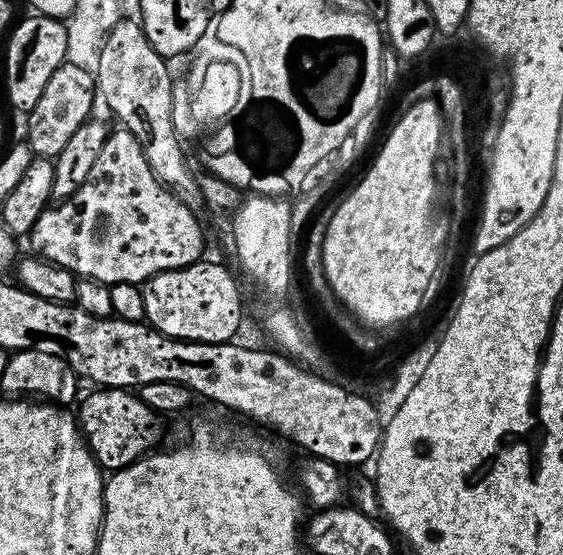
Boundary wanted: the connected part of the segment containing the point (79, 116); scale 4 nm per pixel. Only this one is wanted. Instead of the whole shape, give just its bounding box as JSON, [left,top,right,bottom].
[24,61,96,160]

